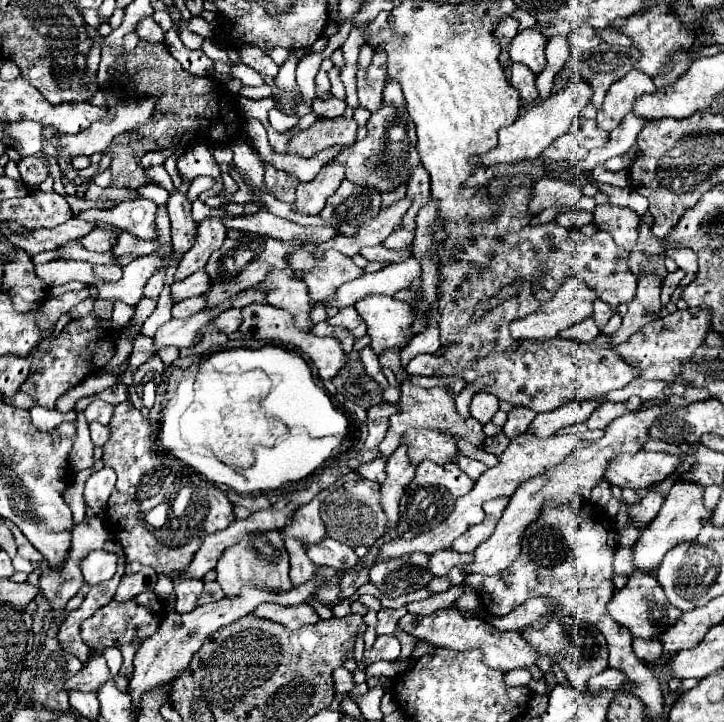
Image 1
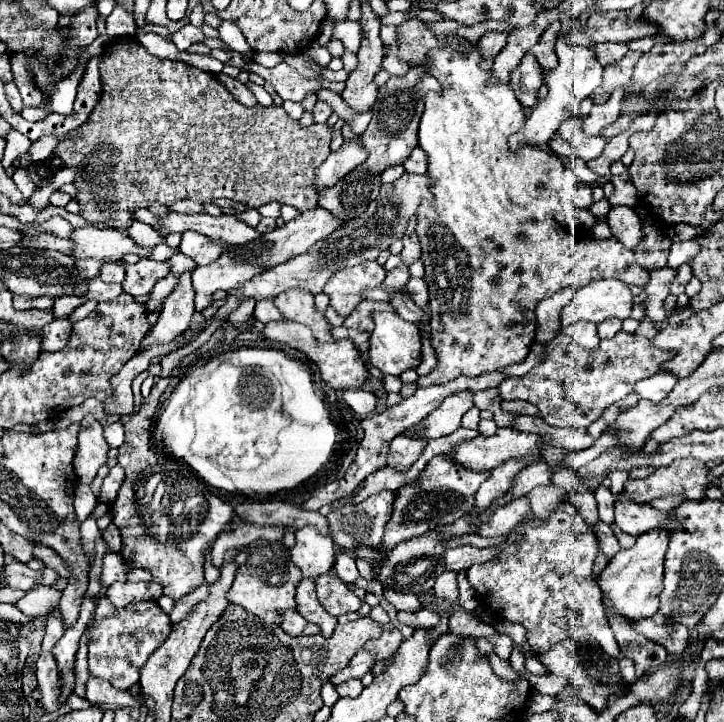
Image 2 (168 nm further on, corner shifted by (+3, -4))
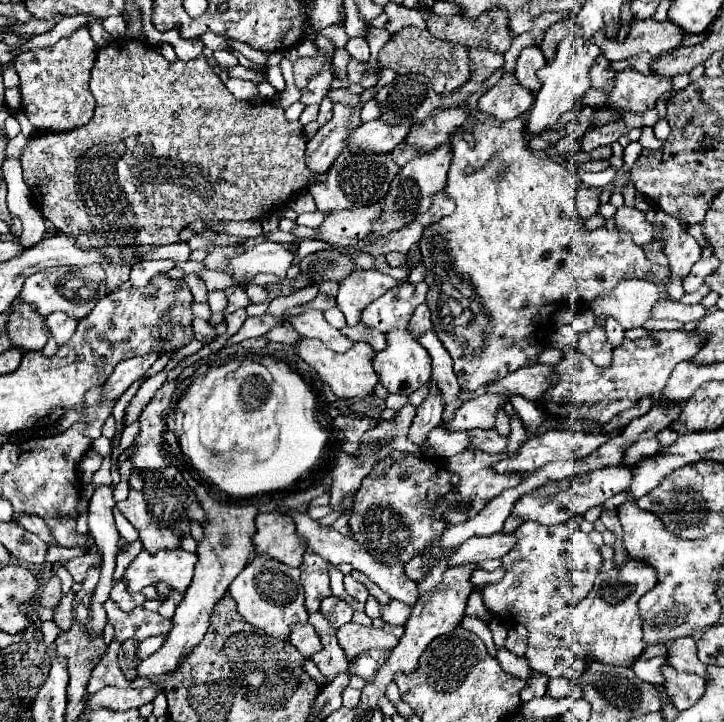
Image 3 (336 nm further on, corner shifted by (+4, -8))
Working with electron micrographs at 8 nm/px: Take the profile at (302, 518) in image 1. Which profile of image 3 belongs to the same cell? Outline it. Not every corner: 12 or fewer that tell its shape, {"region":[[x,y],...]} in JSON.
{"region":[[304,553],[300,581],[306,609],[330,595],[330,563]]}

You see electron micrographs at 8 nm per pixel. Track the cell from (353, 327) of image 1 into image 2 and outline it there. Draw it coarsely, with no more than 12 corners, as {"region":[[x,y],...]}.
{"region":[[361,301],[345,327],[373,331],[375,311],[393,311],[387,301]]}

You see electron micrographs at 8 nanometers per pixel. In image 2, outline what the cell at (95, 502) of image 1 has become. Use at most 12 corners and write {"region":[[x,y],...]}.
{"region":[[115,465],[101,487],[103,503],[111,505],[125,475]]}

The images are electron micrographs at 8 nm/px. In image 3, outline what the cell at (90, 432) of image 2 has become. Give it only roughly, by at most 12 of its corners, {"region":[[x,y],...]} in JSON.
{"region":[[98,437],[92,443],[100,457],[112,453],[110,439]]}

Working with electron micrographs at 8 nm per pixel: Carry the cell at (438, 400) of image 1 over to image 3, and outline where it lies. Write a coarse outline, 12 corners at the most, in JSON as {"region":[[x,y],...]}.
{"region":[[484,393],[462,403],[446,431],[492,429],[500,395]]}

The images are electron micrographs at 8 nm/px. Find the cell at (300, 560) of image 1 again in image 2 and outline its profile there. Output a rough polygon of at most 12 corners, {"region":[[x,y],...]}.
{"region":[[303,579],[297,587],[297,611],[331,637],[337,619],[329,615],[315,583]]}

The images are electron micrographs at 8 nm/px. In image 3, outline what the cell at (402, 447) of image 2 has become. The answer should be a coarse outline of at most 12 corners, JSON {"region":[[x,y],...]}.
{"region":[[432,383],[428,397],[408,431],[414,445],[424,445],[428,433],[442,421],[442,399]]}

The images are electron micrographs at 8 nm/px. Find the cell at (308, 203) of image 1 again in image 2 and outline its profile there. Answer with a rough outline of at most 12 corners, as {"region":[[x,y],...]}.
{"region":[[361,137],[317,169],[315,189],[333,187],[367,159]]}

